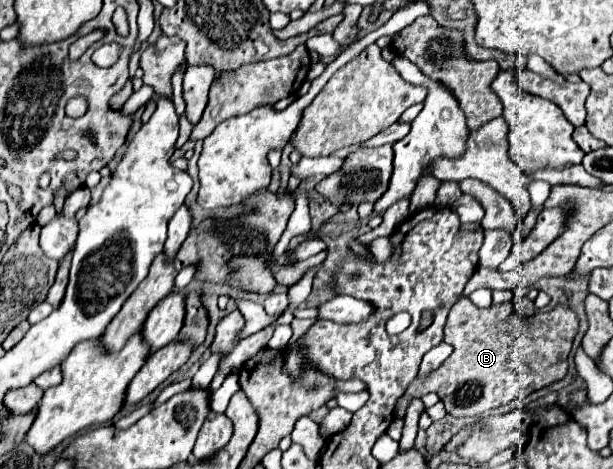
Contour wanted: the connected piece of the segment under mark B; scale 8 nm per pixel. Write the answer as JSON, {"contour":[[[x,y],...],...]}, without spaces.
{"contour":[[[461,298],[451,308],[445,326],[445,342],[455,348],[453,354],[429,378],[411,382],[411,388],[397,404],[397,418],[403,418],[413,396],[427,392],[437,392],[453,416],[479,416],[561,380],[567,372],[567,356],[577,326],[579,320],[567,306],[521,320],[513,302],[477,308],[467,298]]]}

